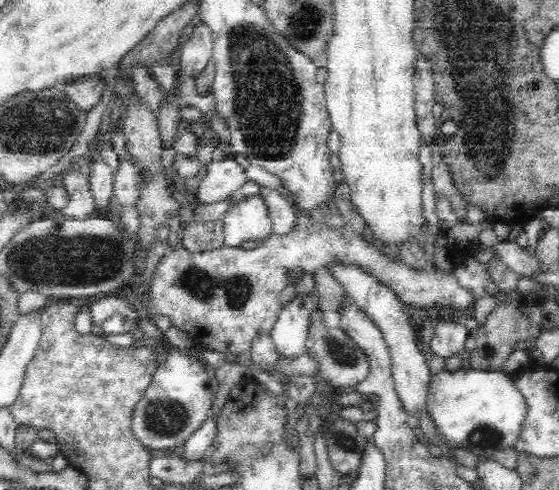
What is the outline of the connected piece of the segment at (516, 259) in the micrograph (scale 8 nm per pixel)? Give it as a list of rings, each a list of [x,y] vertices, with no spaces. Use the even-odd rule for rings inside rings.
[[[503,241],[503,243],[497,243],[491,247],[493,251],[493,257],[503,261],[509,269],[513,269],[519,277],[525,275],[531,279],[533,273],[543,273],[541,267],[539,267],[539,261],[537,261],[537,255],[529,255],[527,249],[519,247],[517,243],[509,243],[509,241]]]

